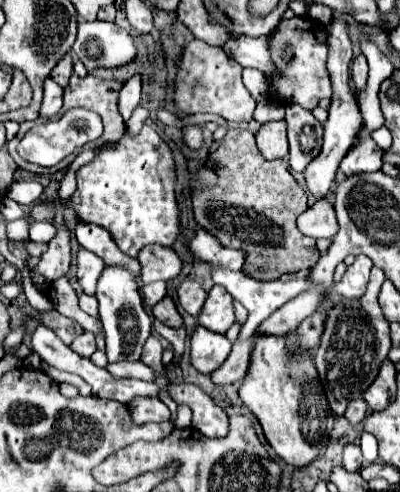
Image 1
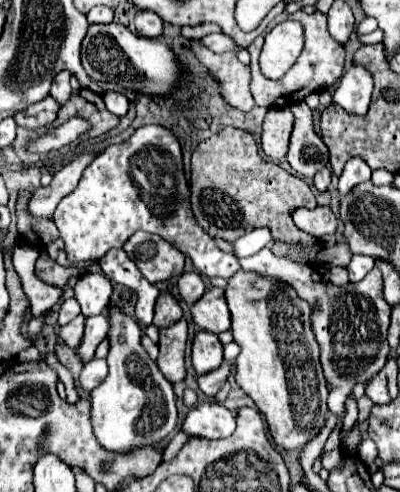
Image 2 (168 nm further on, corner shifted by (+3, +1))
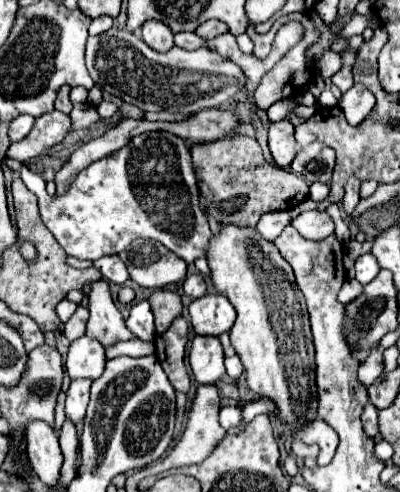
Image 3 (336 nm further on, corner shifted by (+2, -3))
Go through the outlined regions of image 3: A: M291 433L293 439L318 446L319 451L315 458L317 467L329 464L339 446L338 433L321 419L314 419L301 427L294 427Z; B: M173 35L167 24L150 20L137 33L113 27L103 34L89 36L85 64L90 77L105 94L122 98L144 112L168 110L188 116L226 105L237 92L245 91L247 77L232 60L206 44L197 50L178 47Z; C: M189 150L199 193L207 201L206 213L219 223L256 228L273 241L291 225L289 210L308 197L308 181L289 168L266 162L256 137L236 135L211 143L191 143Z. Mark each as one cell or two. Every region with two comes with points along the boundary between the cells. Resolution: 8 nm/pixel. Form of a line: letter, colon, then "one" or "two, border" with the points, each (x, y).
A: one
B: two, border (140, 32), (141, 38), (160, 52), (171, 48), (174, 44)
C: two, border (288, 211), (269, 211), (257, 221), (255, 227)

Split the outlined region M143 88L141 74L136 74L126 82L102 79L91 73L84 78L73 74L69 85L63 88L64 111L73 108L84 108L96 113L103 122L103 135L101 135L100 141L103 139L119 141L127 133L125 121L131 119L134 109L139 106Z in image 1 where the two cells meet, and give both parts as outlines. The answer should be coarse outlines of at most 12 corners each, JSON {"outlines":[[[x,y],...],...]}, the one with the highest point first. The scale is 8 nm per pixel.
{"outlines":[[[73,74],[64,111],[84,108],[103,122],[100,141],[119,141],[123,82]],[[141,74],[123,82],[117,108],[124,121],[139,106]]]}

